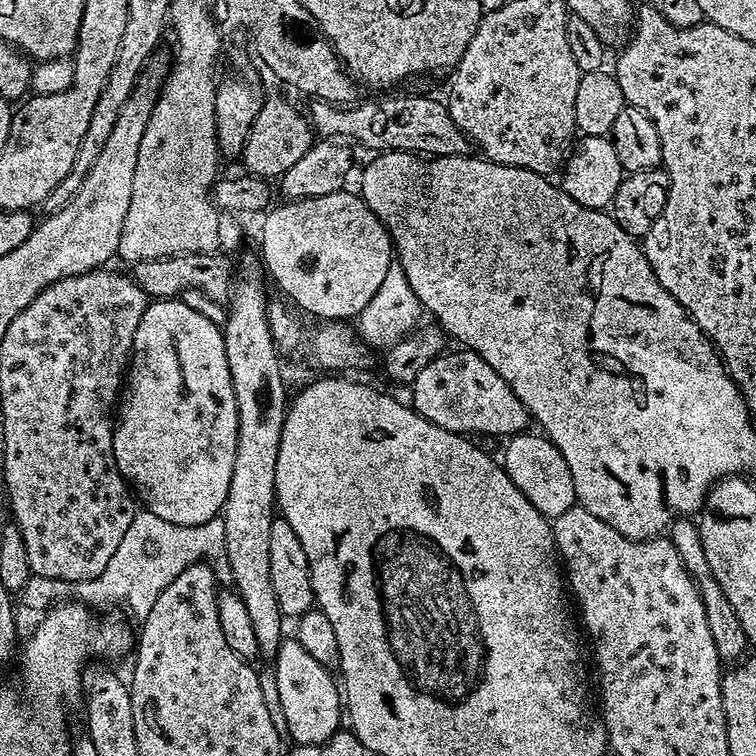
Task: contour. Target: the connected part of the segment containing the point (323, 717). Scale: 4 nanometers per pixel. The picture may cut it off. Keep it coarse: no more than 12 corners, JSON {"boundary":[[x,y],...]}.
{"boundary":[[295,638],[281,639],[276,700],[296,746],[342,728],[337,677]]}

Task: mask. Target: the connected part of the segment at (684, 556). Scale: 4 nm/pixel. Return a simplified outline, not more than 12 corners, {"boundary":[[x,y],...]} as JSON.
{"boundary":[[671,521],[670,539],[696,583],[721,661],[749,651],[746,630],[714,582],[697,521]]}

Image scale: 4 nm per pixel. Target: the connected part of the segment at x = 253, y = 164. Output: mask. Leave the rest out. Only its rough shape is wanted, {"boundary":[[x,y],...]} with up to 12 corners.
{"boundary":[[284,96],[261,99],[243,171],[279,178],[310,150],[311,123]]}

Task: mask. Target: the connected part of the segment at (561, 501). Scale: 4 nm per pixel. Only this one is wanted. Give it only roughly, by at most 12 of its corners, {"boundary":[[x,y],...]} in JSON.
{"boundary":[[543,434],[511,437],[504,473],[544,516],[576,504],[566,458]]}

